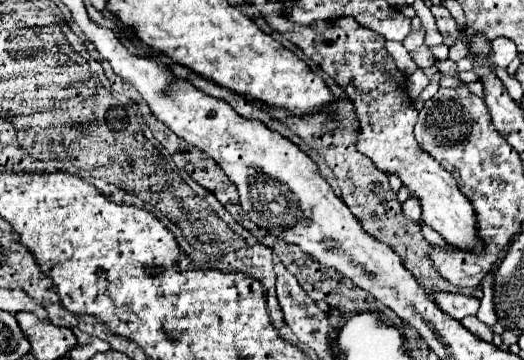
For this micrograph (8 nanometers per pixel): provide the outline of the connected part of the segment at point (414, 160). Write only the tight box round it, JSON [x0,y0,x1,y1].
[282,19,486,253]

